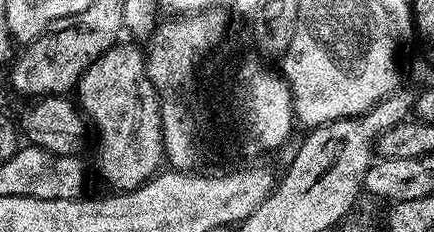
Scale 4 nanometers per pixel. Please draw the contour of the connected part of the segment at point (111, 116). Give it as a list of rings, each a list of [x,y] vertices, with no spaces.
[[[123,41],[111,47],[91,64],[77,84],[78,106],[99,129],[99,167],[109,182],[126,192],[143,186],[165,159],[159,98],[147,76],[144,52],[134,46],[138,47]]]

